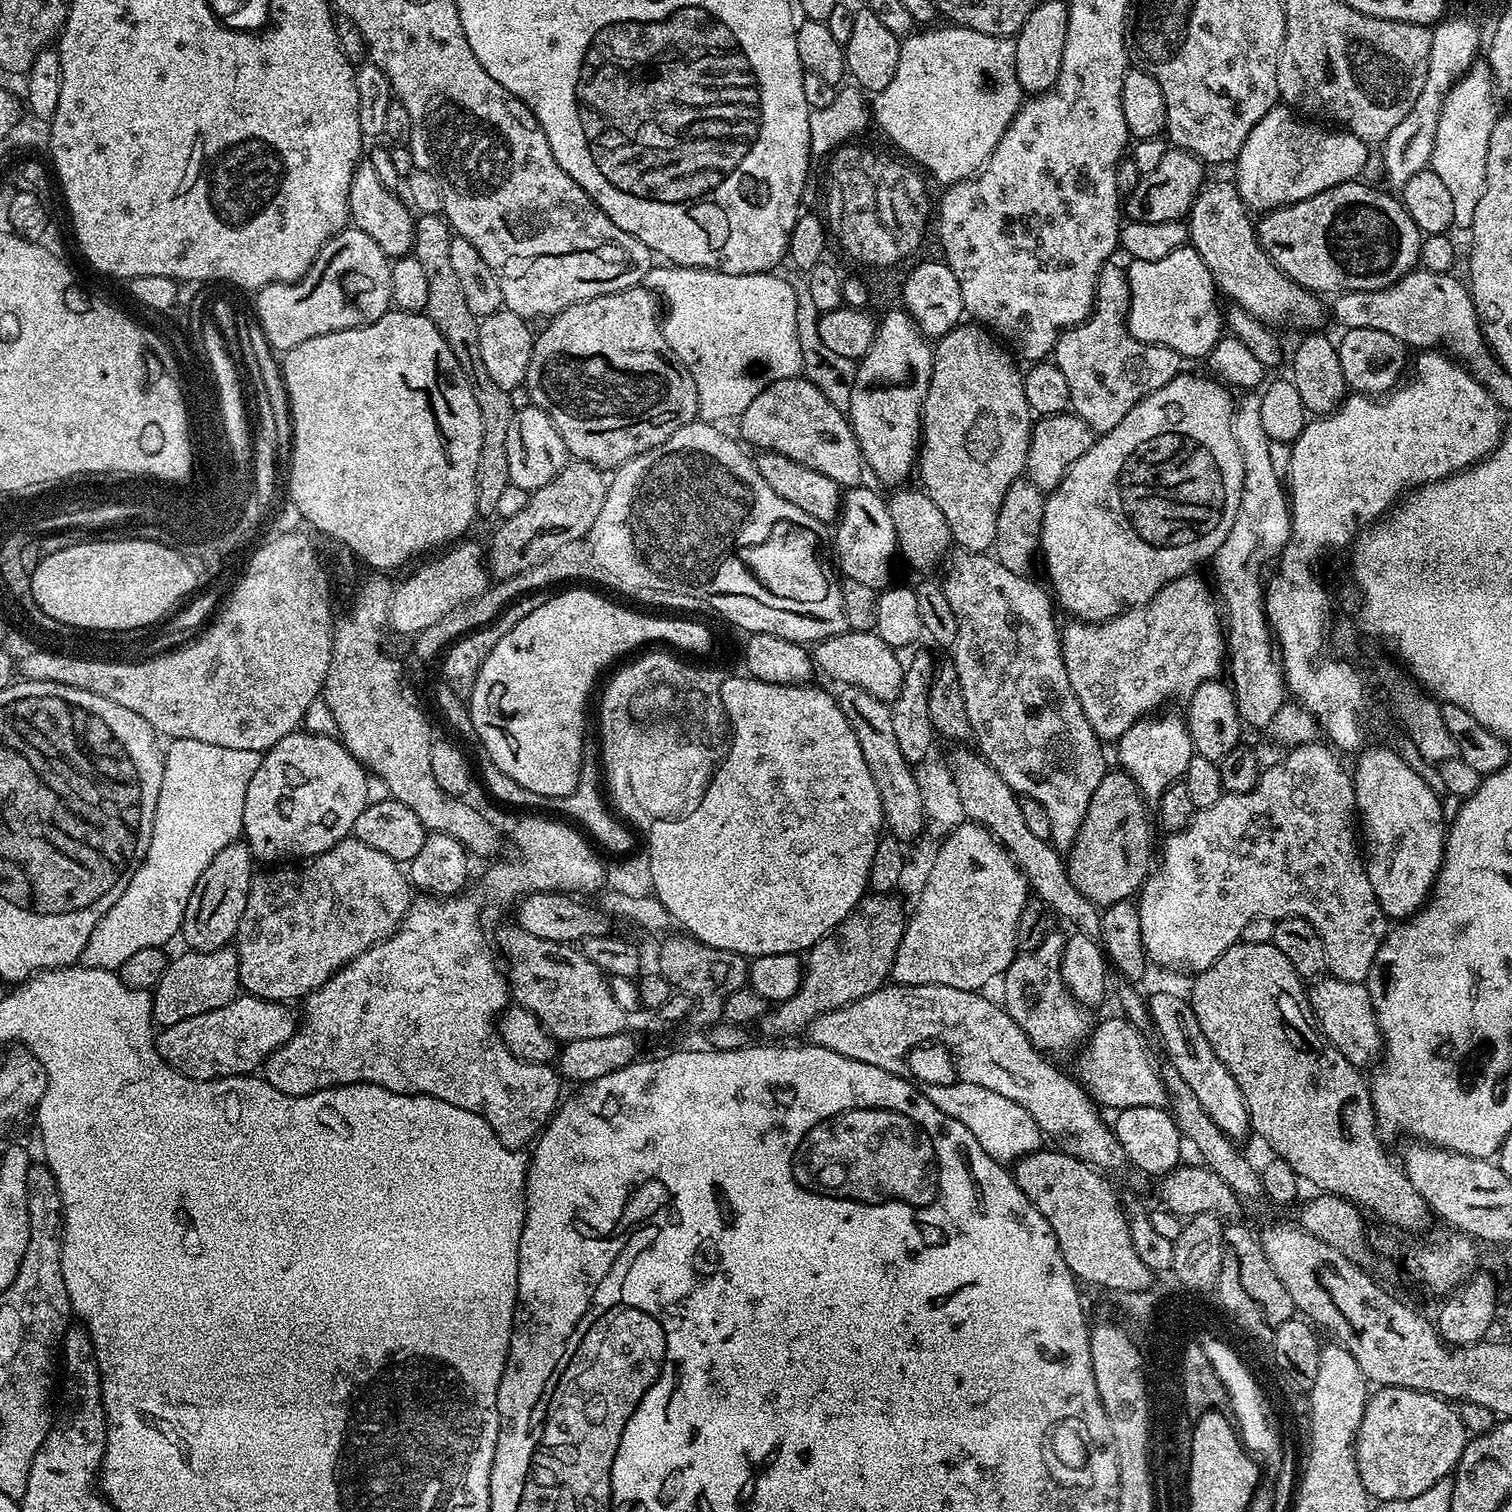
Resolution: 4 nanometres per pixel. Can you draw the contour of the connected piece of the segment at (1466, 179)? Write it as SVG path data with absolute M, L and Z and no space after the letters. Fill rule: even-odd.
M1484 62L1473 64L1444 95L1430 170L1438 174L1442 182L1446 182L1446 190L1450 190L1450 198L1454 198L1452 222L1456 226L1471 225L1474 206L1478 206L1478 198L1482 198L1482 190L1486 186L1486 154L1490 150L1490 130L1494 130L1498 115L1498 108L1492 105L1492 96L1492 69Z

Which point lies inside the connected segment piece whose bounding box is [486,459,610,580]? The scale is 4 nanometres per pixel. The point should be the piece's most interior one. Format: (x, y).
(566, 506)

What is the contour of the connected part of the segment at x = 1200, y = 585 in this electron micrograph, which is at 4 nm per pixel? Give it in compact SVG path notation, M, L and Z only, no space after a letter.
M1200 574L1179 576L1174 582L1162 586L1162 590L1158 590L1158 594L1154 594L1154 598L1150 598L1144 604L1136 605L1135 608L1128 609L1127 612L1120 613L1119 616L1112 617L1111 620L1085 622L1076 618L1071 622L1073 624L1068 624L1065 628L1063 625L1062 631L1060 632L1060 653L1064 659L1064 669L1070 678L1070 686L1078 698L1078 702L1082 702L1082 714L1086 714L1090 726L1096 731L1101 741L1104 742L1109 742L1108 740L1116 742L1119 740L1120 736L1126 733L1126 730L1134 726L1135 723L1144 719L1149 714L1155 713L1157 711L1155 708L1159 704L1164 704L1167 700L1181 699L1180 701L1183 701L1185 698L1192 696L1194 690L1198 690L1198 686L1202 686L1202 682L1217 679L1226 668L1226 628L1222 623L1222 612L1218 607L1217 597L1214 595L1209 581L1207 584L1200 577Z

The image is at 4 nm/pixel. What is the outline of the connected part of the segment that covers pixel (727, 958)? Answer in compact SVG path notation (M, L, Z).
M677 933L664 938L666 940L658 952L657 971L672 984L673 989L686 993L695 1002L687 1019L689 1026L697 1030L713 1027L723 1017L724 999L730 992L747 985L749 963L737 952L718 950L687 933Z

